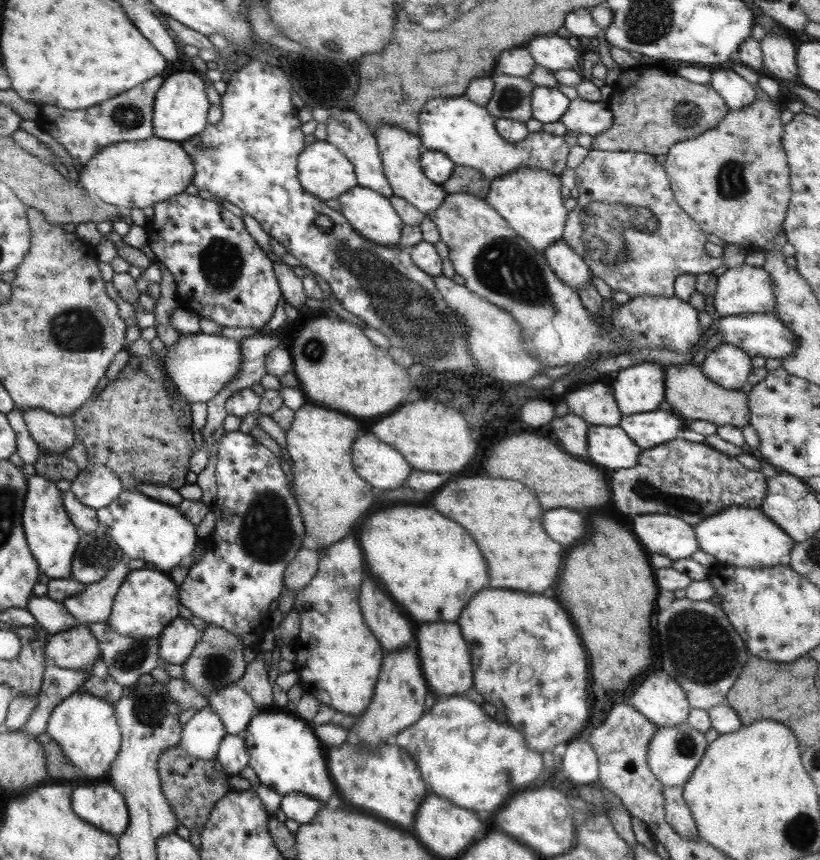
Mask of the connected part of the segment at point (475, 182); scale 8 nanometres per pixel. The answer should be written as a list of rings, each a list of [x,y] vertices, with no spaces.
[[[454,165],[451,177],[441,186],[447,194],[462,192],[483,199],[490,189],[489,183],[477,170],[463,165]]]

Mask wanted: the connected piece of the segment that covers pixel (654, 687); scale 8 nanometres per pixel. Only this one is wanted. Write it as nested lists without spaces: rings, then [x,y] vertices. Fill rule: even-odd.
[[[661,670],[635,685],[629,704],[656,727],[686,722],[691,709],[682,688]]]

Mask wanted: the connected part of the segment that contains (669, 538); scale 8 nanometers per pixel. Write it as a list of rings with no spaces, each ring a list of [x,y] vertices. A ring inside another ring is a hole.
[[[667,514],[635,516],[631,530],[641,548],[651,554],[679,560],[698,551],[693,527]]]

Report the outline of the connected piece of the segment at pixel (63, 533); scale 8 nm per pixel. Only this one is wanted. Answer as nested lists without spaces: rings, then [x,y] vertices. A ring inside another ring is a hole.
[[[34,473],[26,475],[26,494],[22,506],[22,528],[30,554],[38,569],[49,579],[67,580],[71,576],[70,562],[78,544],[79,532],[67,518],[61,500],[62,492],[54,482]]]

